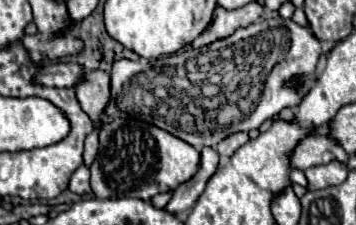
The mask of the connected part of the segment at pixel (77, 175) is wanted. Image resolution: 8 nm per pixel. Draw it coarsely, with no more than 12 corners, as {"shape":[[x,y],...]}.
{"shape":[[85,164],[73,172],[69,190],[81,196],[91,192],[89,168]]}

